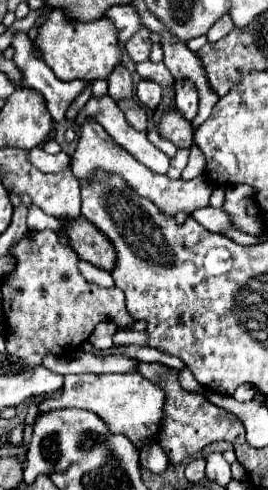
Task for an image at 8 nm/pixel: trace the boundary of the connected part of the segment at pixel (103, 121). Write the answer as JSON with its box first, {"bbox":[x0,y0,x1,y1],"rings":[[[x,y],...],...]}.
{"bbox":[76,95,170,175],"rings":[[[110,95],[106,97],[92,97],[76,115],[76,123],[80,123],[82,119],[92,117],[96,119],[106,133],[122,147],[126,149],[134,159],[138,159],[144,167],[152,169],[154,173],[166,175],[168,167],[170,167],[170,159],[168,155],[164,155],[162,151],[158,151],[146,137],[146,133],[136,131],[128,125],[128,121],[124,119],[124,113],[118,109],[118,105],[112,101]]]}

